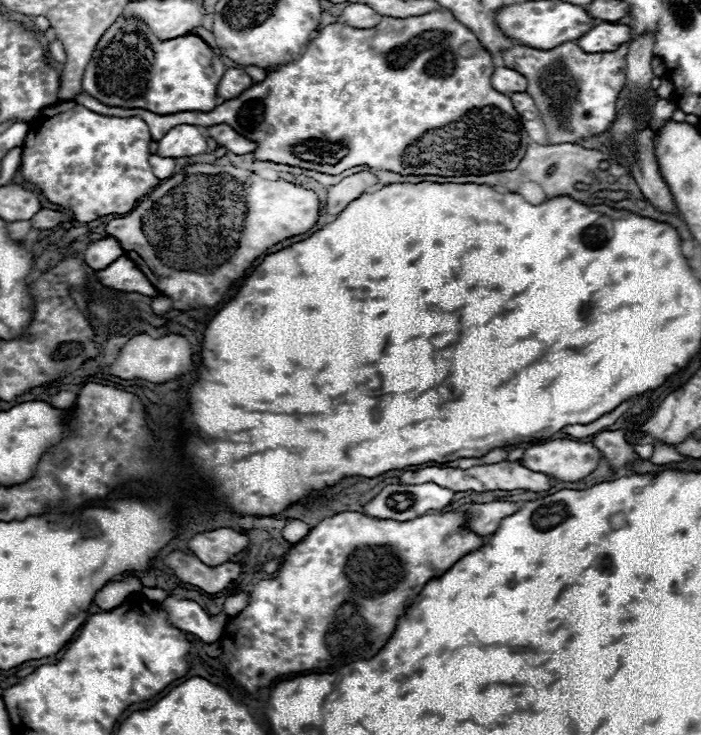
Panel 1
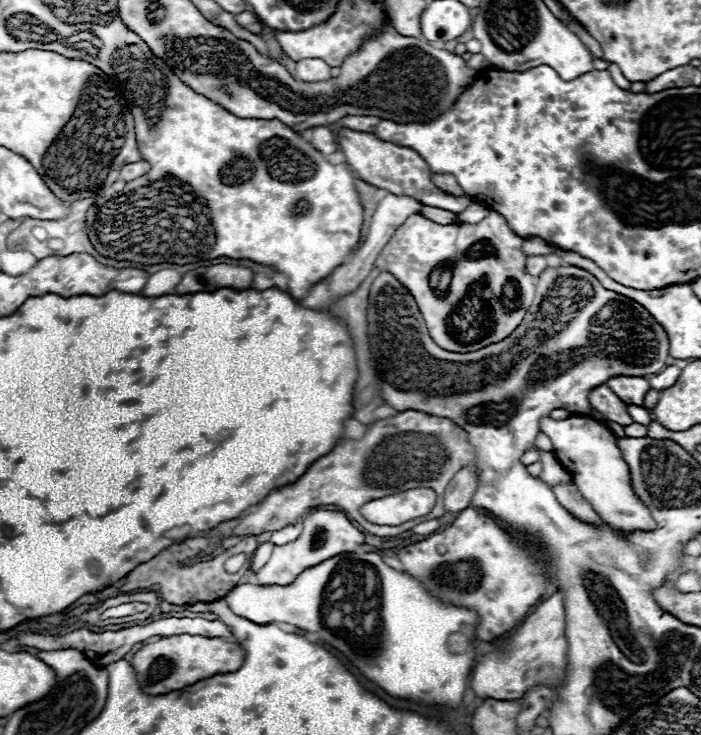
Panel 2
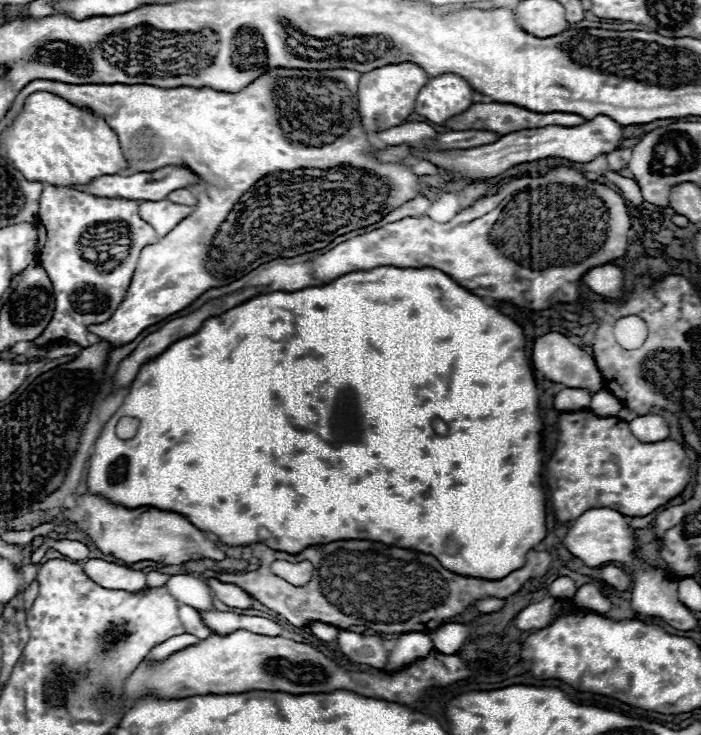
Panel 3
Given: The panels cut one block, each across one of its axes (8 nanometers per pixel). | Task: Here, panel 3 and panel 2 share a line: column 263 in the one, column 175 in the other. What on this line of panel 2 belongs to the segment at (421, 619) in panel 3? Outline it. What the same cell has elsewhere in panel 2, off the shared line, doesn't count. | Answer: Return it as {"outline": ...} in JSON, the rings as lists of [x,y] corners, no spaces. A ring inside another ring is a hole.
{"outline":[[[250,536],[250,538],[240,540],[240,544],[236,544],[234,548],[230,548],[230,550],[226,550],[226,552],[222,552],[222,554],[216,556],[214,560],[210,560],[210,562],[198,562],[198,564],[194,564],[194,566],[172,566],[172,564],[168,564],[168,566],[160,568],[160,558],[156,556],[156,558],[144,562],[144,564],[138,564],[138,566],[126,576],[128,582],[124,582],[124,586],[120,586],[120,590],[124,590],[124,588],[136,588],[136,586],[148,588],[148,586],[152,586],[152,584],[158,584],[158,586],[160,586],[160,588],[158,588],[158,590],[160,590],[160,598],[166,600],[166,602],[170,602],[170,604],[182,606],[182,604],[194,604],[194,602],[212,602],[212,600],[218,600],[218,598],[226,596],[226,594],[238,584],[238,580],[240,580],[240,578],[244,576],[244,572],[246,572],[246,570],[242,568],[242,570],[236,572],[236,574],[228,574],[228,572],[224,570],[224,560],[226,560],[228,556],[234,556],[234,554],[240,554],[240,552],[254,554],[256,548],[258,548],[258,542],[256,542],[254,536]]]}

